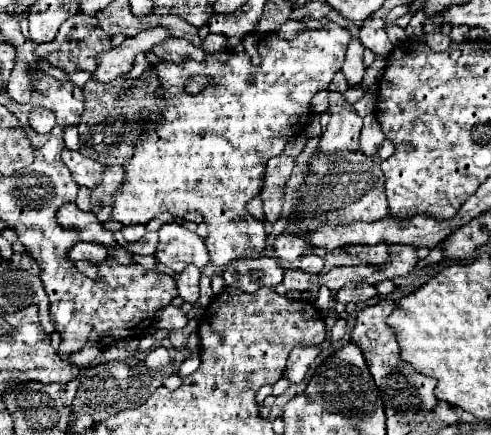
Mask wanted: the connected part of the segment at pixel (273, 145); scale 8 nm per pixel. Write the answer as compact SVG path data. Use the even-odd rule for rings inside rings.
M328 22L328 26L320 30L304 28L294 40L284 40L276 34L262 36L258 42L260 64L252 64L252 58L246 52L214 52L206 54L202 62L194 62L186 56L180 64L174 62L158 62L144 70L144 78L156 74L158 88L162 88L162 96L166 100L166 108L160 116L162 124L152 126L148 124L140 136L134 140L134 154L132 160L124 166L126 180L122 182L120 192L114 192L112 214L110 218L130 226L130 224L148 224L156 214L170 212L186 214L198 212L208 224L206 248L210 254L210 262L216 266L226 266L238 258L258 258L266 248L266 232L264 224L260 224L248 210L246 204L260 194L264 182L264 166L270 158L280 156L286 142L292 136L302 134L302 122L298 110L308 110L310 116L310 100L316 92L326 90L330 86L332 76L340 70L346 46L352 40L348 30ZM224 66L236 66L224 70ZM192 74L204 74L214 80L206 90L196 96L184 92L184 82Z

